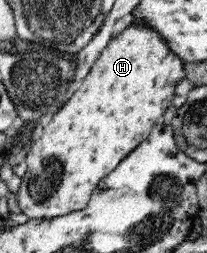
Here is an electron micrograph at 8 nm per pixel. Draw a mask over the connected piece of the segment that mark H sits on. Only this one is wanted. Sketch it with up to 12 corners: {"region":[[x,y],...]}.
{"region":[[112,39],[28,150],[29,219],[84,209],[173,105],[184,61]]}

